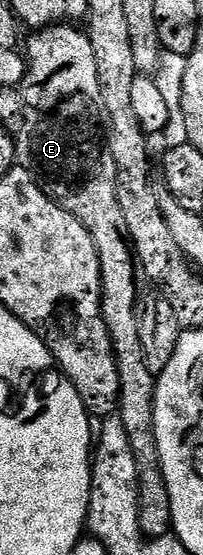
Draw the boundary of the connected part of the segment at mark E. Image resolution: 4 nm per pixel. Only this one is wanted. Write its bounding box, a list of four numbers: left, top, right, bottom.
[16,23,173,539]

